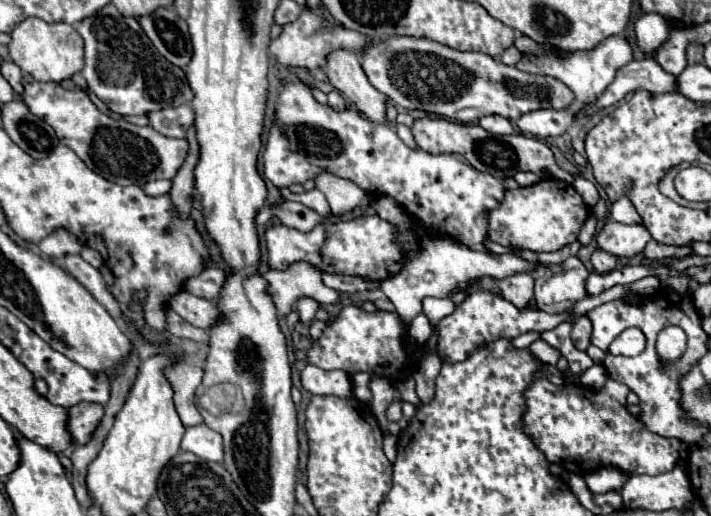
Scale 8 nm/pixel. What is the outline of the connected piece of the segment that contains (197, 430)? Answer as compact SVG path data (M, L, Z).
M205 424L187 428L187 432L183 436L183 442L181 442L181 448L197 454L203 460L215 460L215 462L223 460L221 436L215 430L207 428Z

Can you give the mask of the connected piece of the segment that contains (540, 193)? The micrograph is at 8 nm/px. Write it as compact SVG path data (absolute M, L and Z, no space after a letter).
M545 178L533 186L507 190L503 204L489 212L489 238L503 246L517 246L533 252L555 252L577 240L579 228L587 216L589 206L571 184Z

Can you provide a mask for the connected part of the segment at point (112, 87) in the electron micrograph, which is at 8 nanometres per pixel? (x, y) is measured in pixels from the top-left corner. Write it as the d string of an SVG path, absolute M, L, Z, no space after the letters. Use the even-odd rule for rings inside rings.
M107 4L97 10L97 14L73 26L85 40L85 66L81 74L87 80L89 90L113 112L135 116L191 102L193 92L187 86L183 70L167 62L155 50L135 18L127 18L119 14L113 4Z

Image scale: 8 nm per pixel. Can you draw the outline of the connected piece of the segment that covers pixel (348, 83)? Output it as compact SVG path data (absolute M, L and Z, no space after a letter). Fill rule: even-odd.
M351 50L329 52L325 74L329 82L357 106L359 112L363 112L367 118L375 122L383 122L383 124L387 122L385 120L387 98L369 84L359 64L359 56L355 52Z

